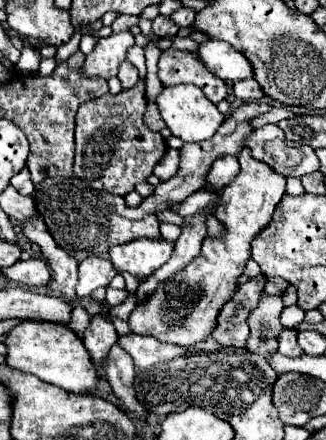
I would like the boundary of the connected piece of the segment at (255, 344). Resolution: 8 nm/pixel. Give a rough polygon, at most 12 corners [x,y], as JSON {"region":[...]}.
{"region":[[262,293],[250,313],[246,349],[266,357],[276,351],[284,303]]}

